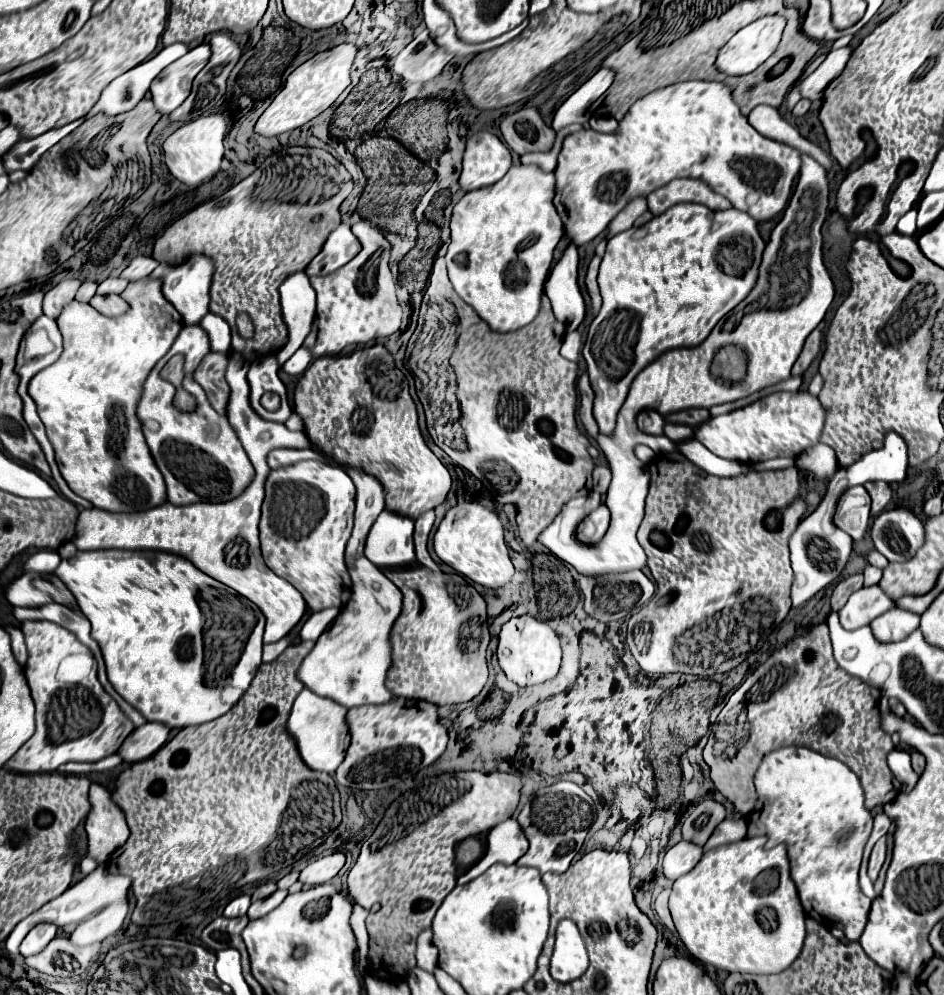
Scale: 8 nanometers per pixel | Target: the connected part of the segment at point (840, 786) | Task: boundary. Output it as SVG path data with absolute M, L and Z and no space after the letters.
M786 746L786 748L778 748L770 754L766 754L754 774L754 786L756 786L756 792L758 792L758 802L754 806L754 810L746 816L746 822L748 822L748 836L768 836L768 842L776 842L780 844L782 840L786 842L788 846L788 858L790 858L790 874L792 874L792 880L796 882L796 888L798 888L798 896L800 896L800 902L806 910L806 914L810 918L814 918L816 922L820 922L822 926L826 926L828 930L838 926L848 940L858 940L860 934L864 932L864 926L868 922L868 912L870 912L870 904L872 900L866 898L862 892L860 892L860 886L858 886L858 868L860 868L860 860L862 860L862 850L864 850L864 844L868 842L868 836L870 836L870 830L872 830L872 814L864 808L864 790L860 786L860 780L858 776L846 766L842 764L840 760L836 758L828 758L828 756L822 756L820 752L814 752L810 748L802 748L802 746Z

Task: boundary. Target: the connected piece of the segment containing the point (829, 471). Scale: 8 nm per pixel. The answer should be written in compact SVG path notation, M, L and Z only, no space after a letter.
M810 448L810 450L804 450L796 458L796 466L800 470L808 470L808 472L816 474L824 482L828 482L830 476L838 470L836 454L834 454L832 448Z

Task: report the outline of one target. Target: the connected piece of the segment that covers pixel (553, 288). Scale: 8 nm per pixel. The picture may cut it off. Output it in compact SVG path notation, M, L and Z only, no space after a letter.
M570 244L564 256L558 260L546 282L546 296L552 302L556 320L566 324L566 332L580 326L586 314L586 304L578 288L578 250Z

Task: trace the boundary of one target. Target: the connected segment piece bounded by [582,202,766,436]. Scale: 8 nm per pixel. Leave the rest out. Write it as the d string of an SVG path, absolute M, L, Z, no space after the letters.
M690 202L676 204L664 214L654 216L642 228L624 230L608 240L598 274L602 306L590 324L582 348L590 384L596 394L594 418L602 434L614 434L616 414L628 394L630 382L646 364L666 350L698 346L716 322L748 296L758 278L764 246L766 242L758 232L758 222L750 214L734 208L714 212L704 204Z

